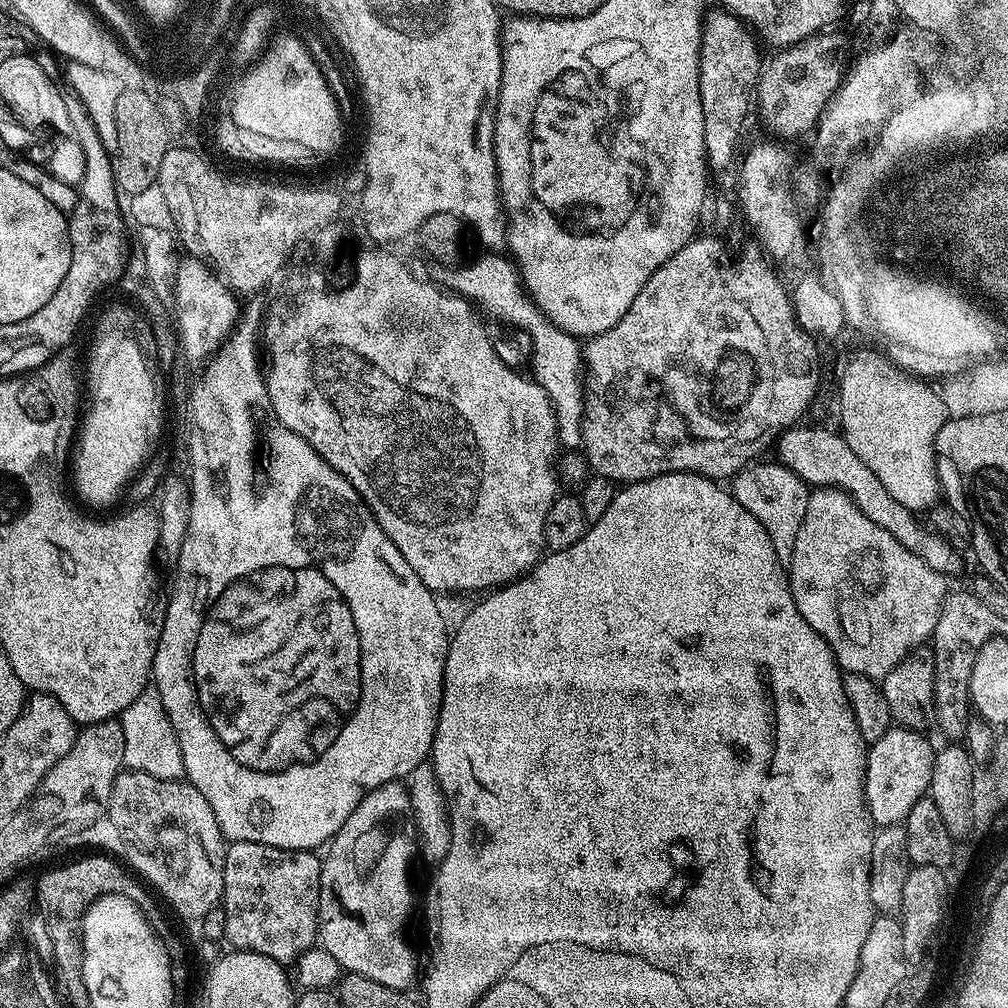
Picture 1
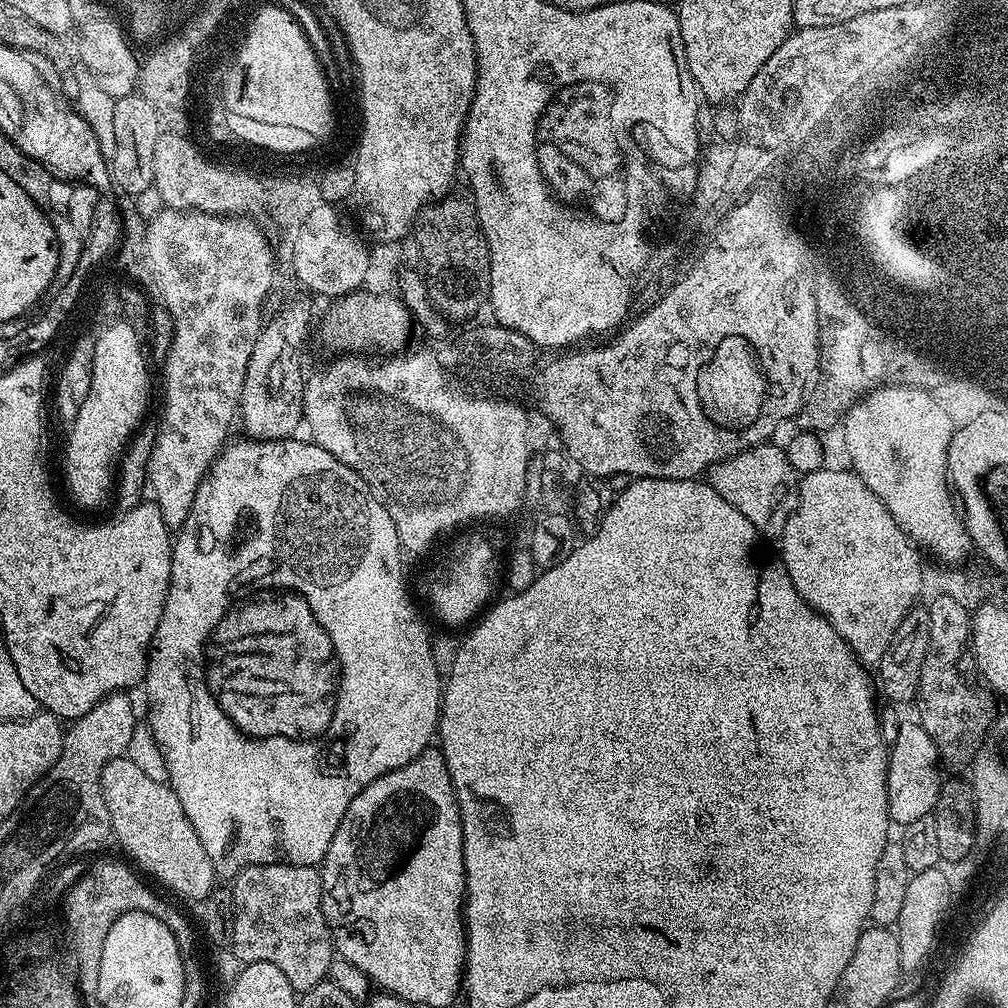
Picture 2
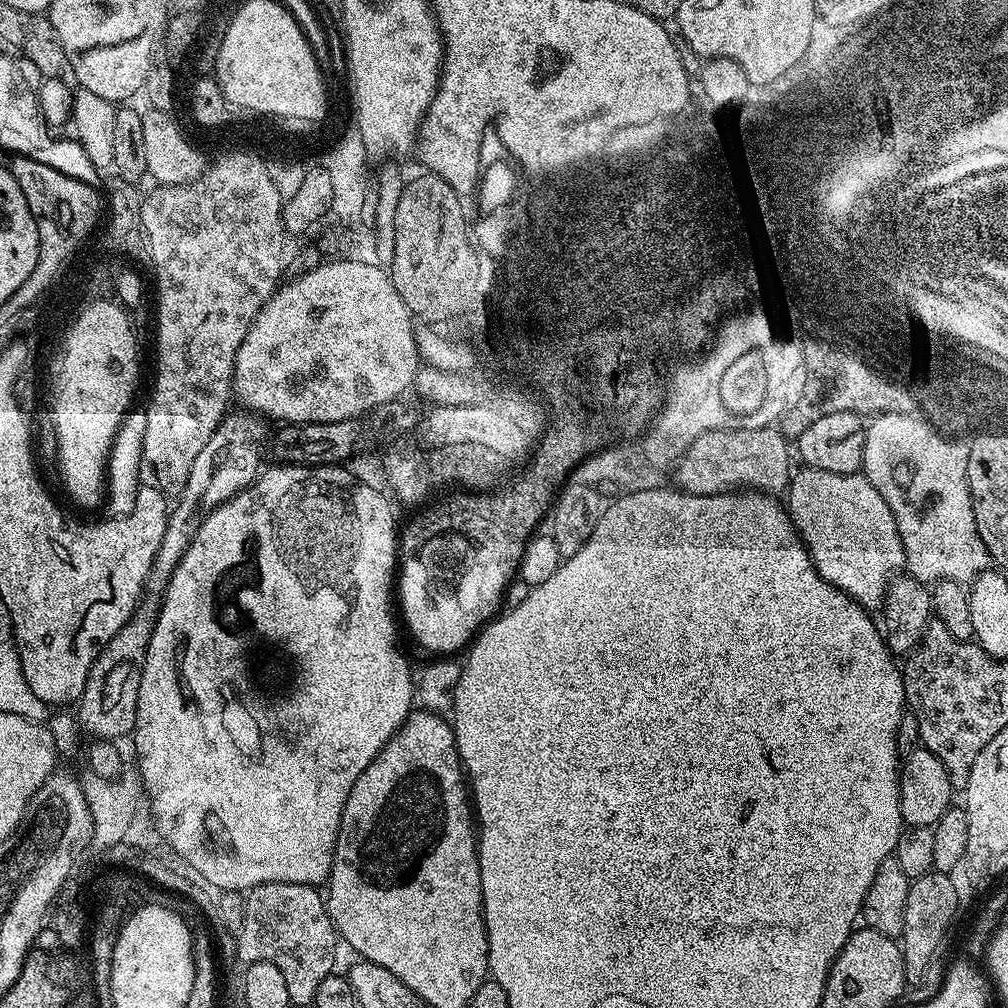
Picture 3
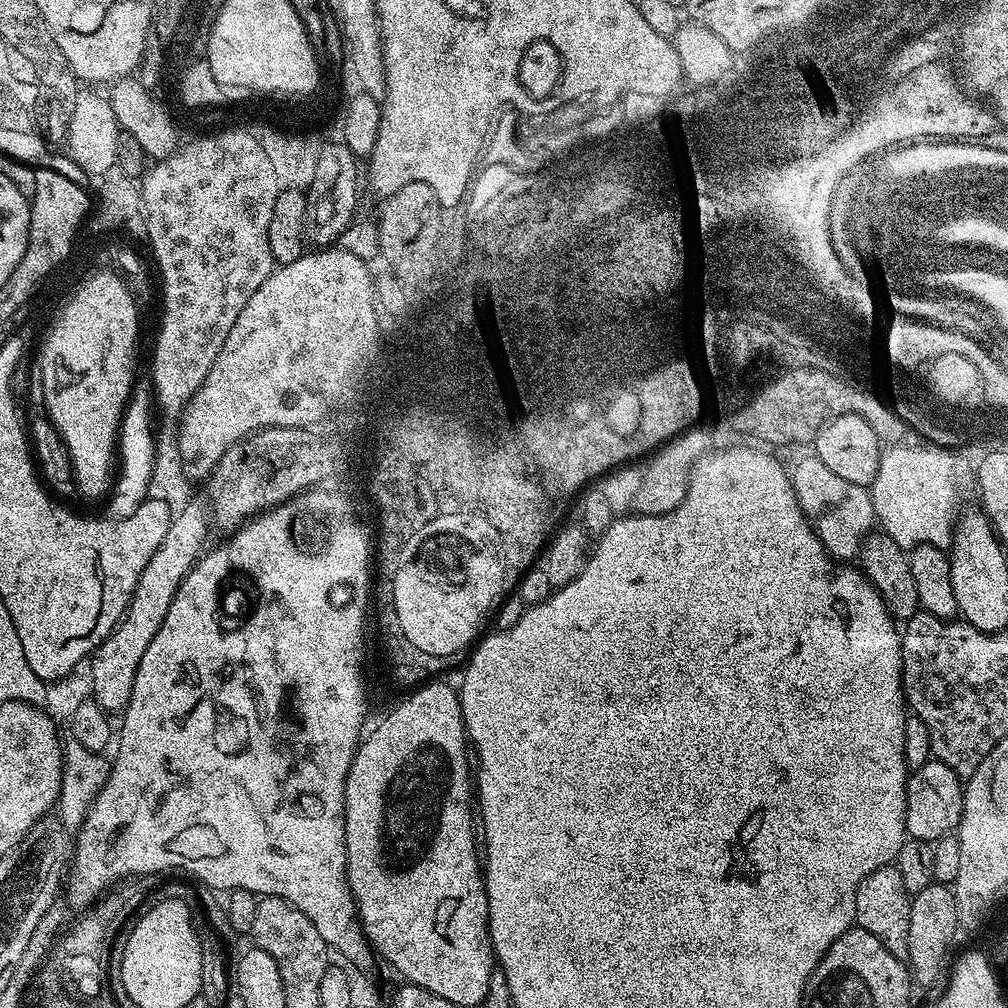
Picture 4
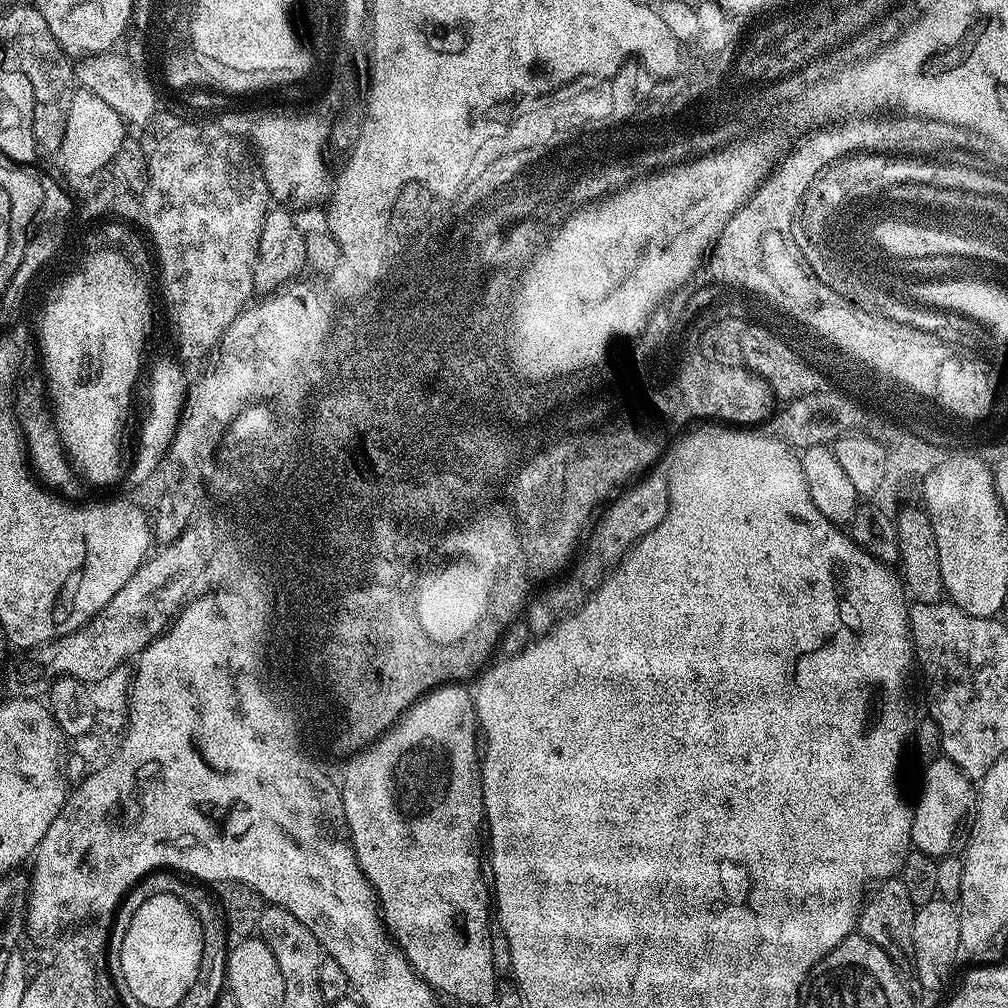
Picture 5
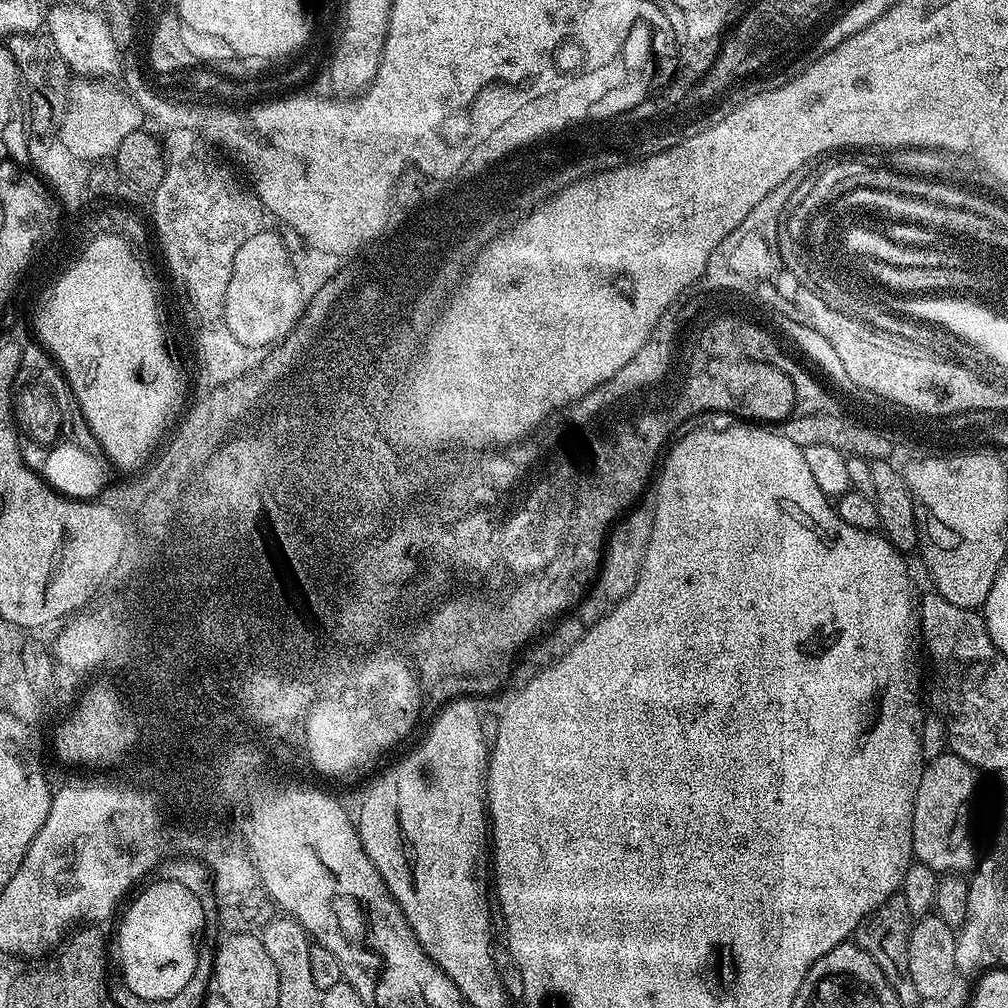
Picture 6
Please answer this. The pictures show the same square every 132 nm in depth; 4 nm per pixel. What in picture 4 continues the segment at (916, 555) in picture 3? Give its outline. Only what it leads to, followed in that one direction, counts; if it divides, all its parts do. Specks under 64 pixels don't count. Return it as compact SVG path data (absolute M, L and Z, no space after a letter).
M902 443L885 447L880 453L877 476L870 487L876 524L906 550L919 544L951 549L956 521L962 515L960 487L964 484L964 476L960 468L962 462L947 456L944 448L939 454L931 454L915 452Z

